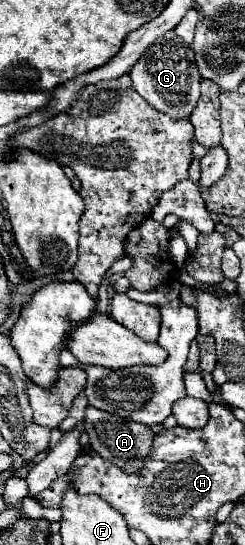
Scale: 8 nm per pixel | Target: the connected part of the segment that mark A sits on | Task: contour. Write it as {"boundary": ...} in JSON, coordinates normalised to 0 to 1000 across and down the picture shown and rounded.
{"boundary":[[[359,747],[351,750],[351,794],[367,798],[367,820],[424,835],[433,846],[465,850],[473,857],[490,857],[514,868],[563,864],[580,853],[580,842],[620,828],[620,806],[629,794],[588,783],[580,776],[531,772],[531,769],[490,769],[482,761],[408,754],[392,747]]]}

